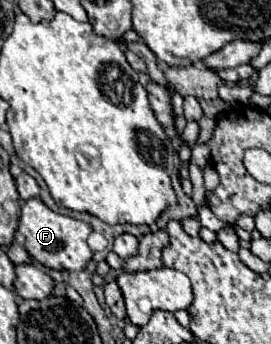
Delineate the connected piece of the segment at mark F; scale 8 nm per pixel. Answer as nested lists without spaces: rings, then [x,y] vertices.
[[[39,198],[27,200],[21,206],[19,234],[25,236],[27,252],[47,268],[69,270],[69,272],[83,270],[87,266],[87,262],[93,258],[93,252],[87,244],[87,238],[91,232],[93,232],[93,228],[87,222],[75,220],[69,216],[61,216],[61,214],[49,210]]]

